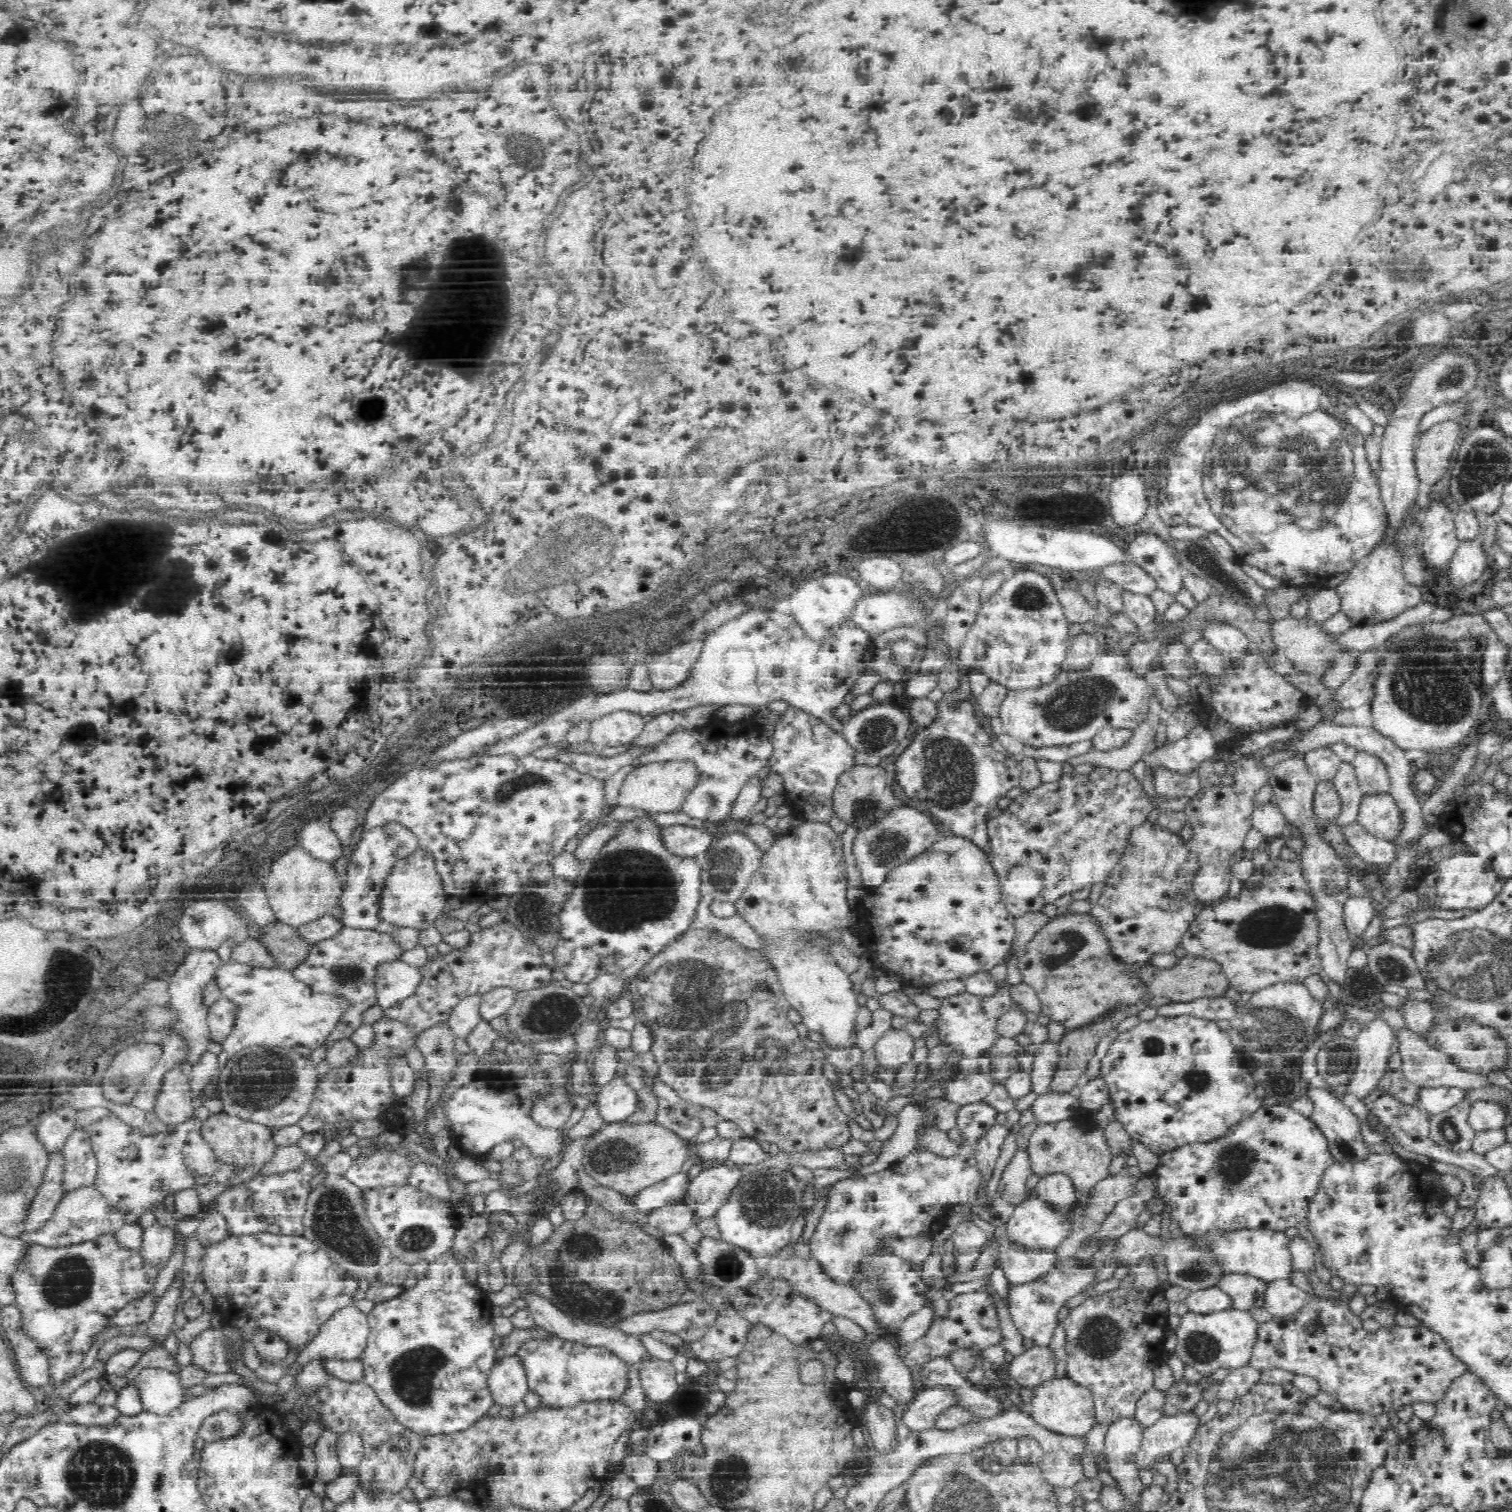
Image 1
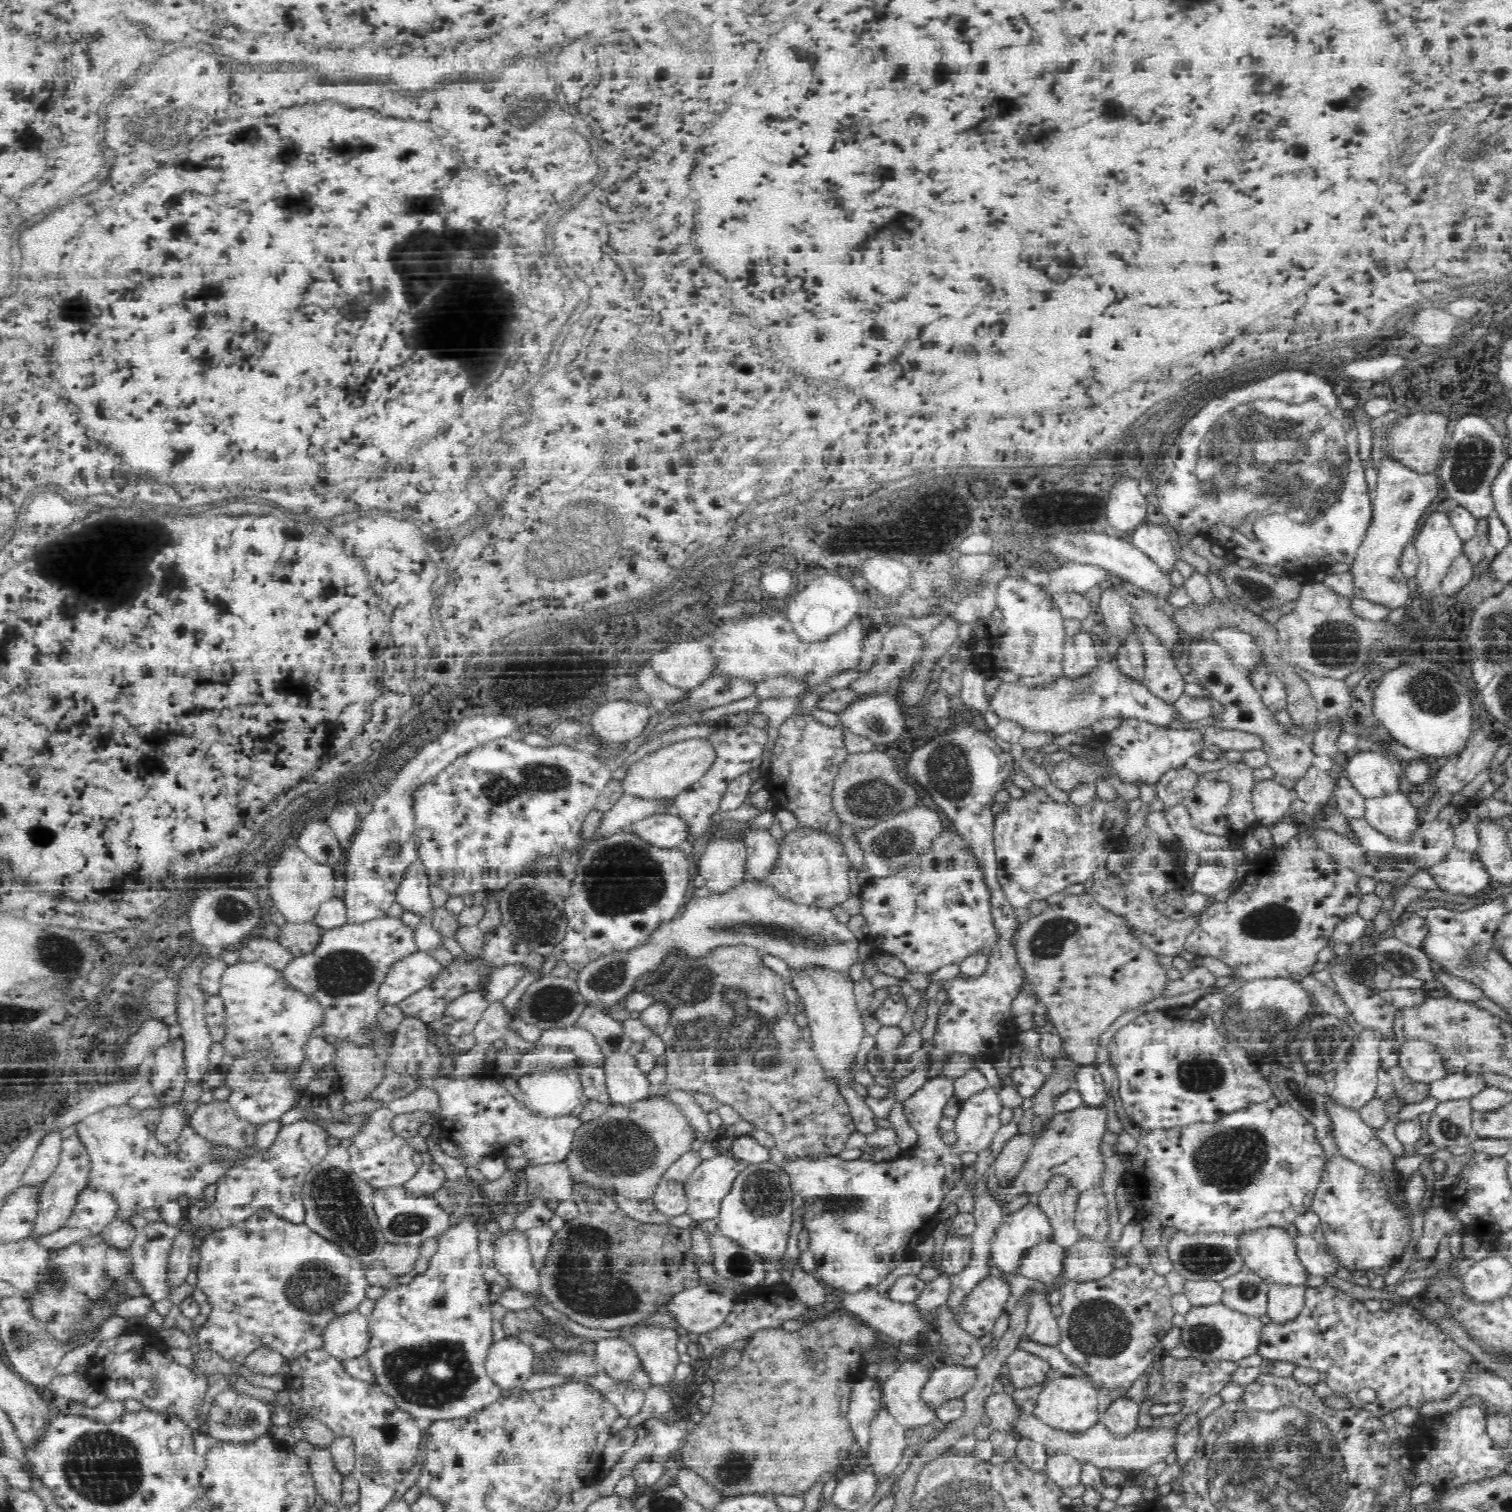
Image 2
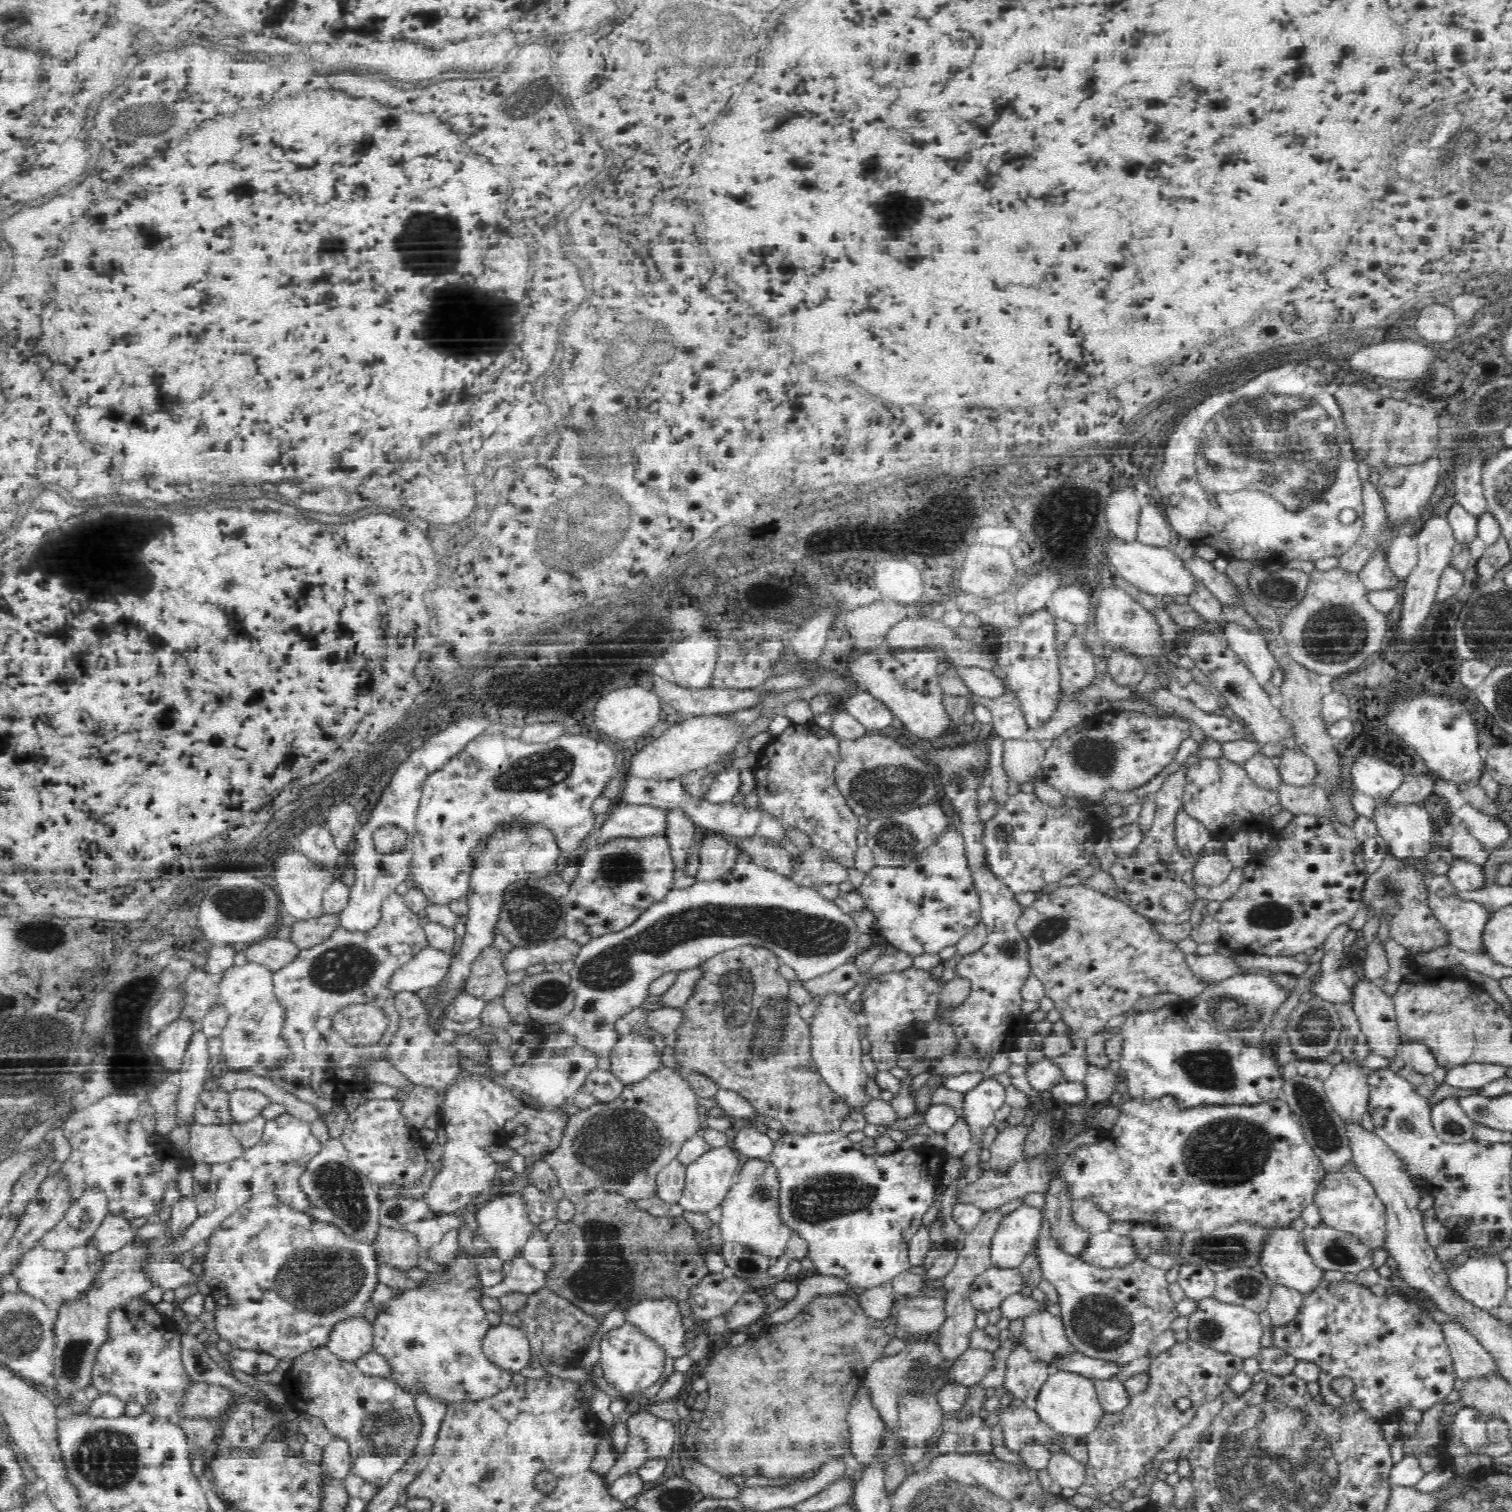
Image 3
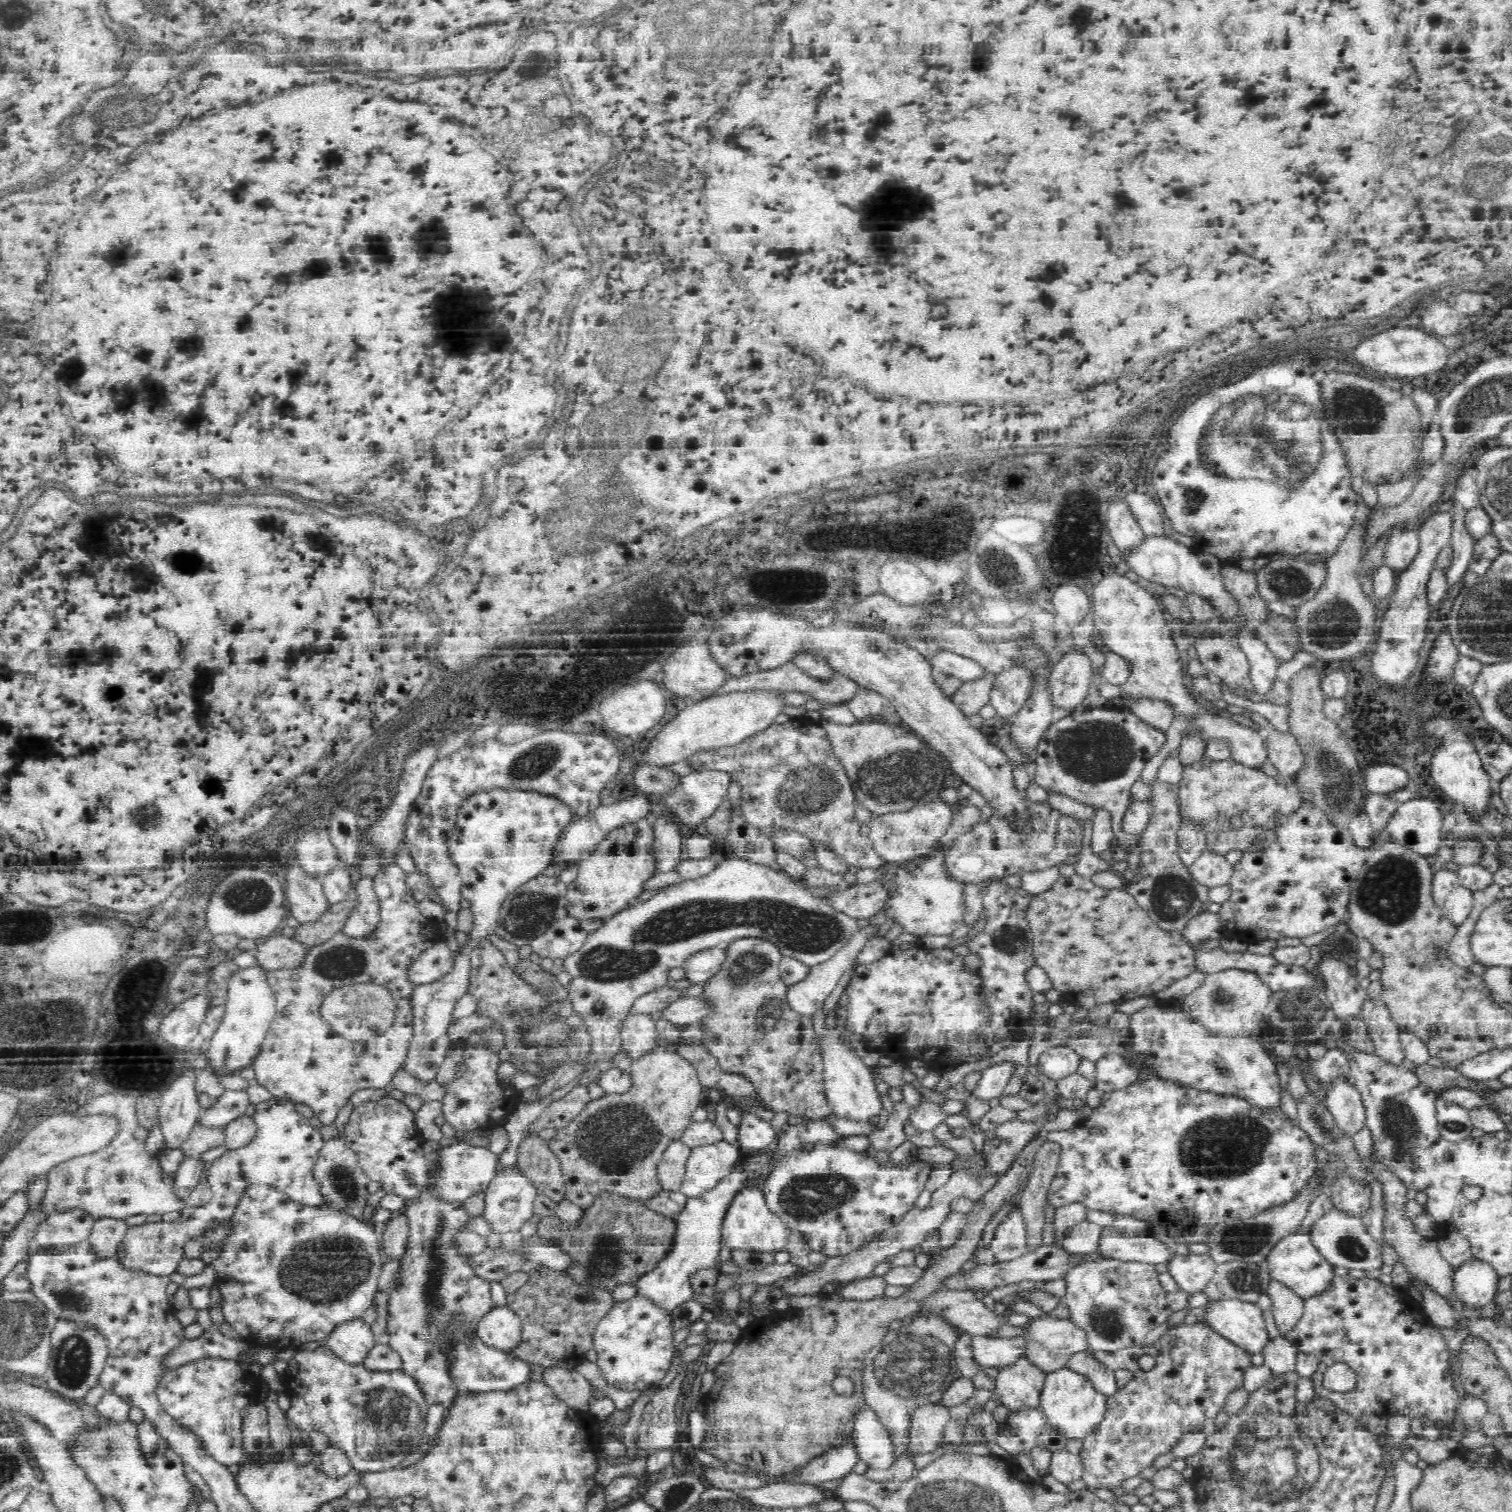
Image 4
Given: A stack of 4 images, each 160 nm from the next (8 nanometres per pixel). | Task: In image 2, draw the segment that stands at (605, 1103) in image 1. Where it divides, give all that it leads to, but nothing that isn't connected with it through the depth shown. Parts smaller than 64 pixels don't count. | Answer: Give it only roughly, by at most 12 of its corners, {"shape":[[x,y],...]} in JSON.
{"shape":[[629,1053],[602,1064],[609,1106],[634,1106],[650,1091]]}

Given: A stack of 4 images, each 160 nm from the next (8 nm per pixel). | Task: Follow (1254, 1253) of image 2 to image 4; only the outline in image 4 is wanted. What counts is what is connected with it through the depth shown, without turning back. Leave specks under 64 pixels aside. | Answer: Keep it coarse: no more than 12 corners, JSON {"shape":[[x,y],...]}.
{"shape":[[1307,1234],[1282,1238],[1265,1263],[1271,1280],[1304,1298],[1320,1294],[1333,1266]]}

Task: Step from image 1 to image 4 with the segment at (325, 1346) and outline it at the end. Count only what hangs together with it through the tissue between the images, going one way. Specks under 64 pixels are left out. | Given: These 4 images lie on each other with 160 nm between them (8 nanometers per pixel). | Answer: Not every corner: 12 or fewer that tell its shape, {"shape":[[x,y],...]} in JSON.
{"shape":[[362,1319],[338,1325],[325,1345],[344,1362],[360,1364],[376,1345]]}

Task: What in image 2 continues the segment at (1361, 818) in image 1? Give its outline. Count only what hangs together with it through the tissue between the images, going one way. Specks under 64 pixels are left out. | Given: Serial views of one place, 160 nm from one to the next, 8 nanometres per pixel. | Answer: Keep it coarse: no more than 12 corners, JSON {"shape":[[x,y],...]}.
{"shape":[[1399,790],[1365,799],[1364,819],[1392,840],[1410,840],[1416,807]]}

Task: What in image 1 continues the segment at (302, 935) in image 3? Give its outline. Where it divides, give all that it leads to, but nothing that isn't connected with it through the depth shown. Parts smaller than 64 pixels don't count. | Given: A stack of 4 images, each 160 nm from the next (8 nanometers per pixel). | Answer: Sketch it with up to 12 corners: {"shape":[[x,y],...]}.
{"shape":[[278,920],[260,928],[256,940],[274,967],[290,972],[311,947],[296,929]]}

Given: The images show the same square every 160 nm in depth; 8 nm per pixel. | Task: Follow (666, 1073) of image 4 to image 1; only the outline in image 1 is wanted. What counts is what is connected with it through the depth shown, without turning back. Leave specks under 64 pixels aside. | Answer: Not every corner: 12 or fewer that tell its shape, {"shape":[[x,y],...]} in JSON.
{"shape":[[655,1122],[603,1127],[582,1166],[629,1198],[680,1174],[684,1140]]}

